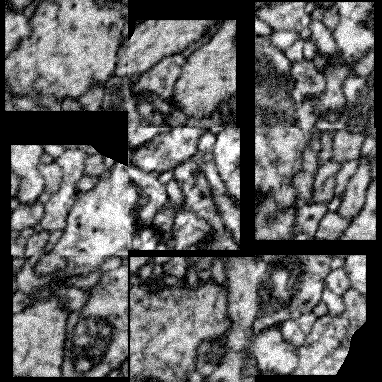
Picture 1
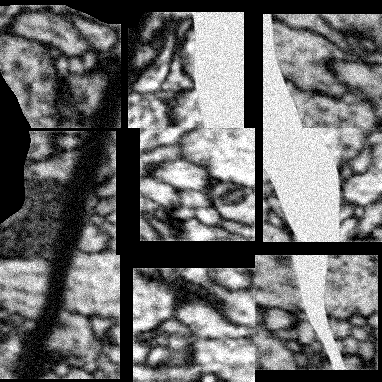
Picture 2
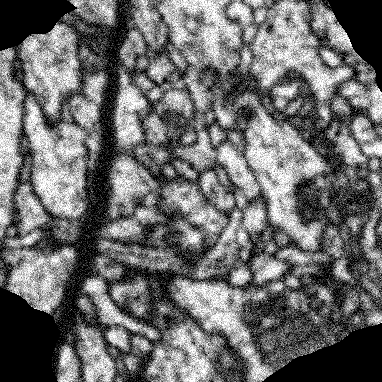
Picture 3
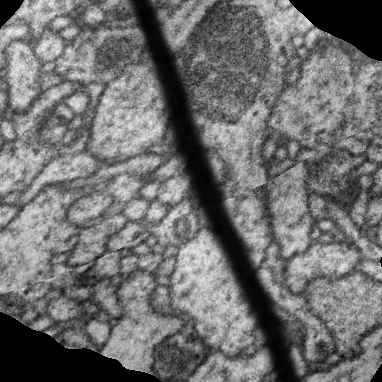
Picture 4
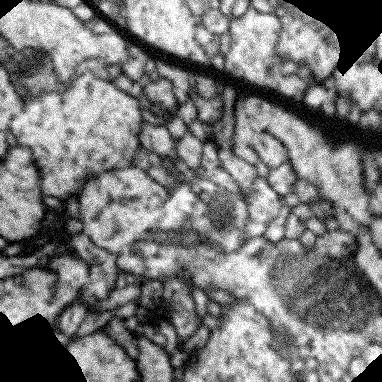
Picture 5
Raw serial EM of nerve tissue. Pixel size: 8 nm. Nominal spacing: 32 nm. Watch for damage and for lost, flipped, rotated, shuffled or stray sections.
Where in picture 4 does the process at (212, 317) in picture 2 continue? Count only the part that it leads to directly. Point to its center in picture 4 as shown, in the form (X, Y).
(63, 168)

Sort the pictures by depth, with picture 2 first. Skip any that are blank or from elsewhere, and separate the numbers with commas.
2, 4, 5, 1, 3

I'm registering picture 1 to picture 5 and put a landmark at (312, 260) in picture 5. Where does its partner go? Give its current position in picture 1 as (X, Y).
(282, 85)

